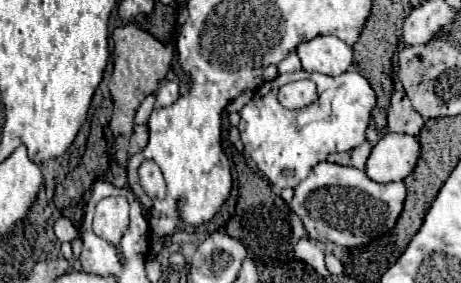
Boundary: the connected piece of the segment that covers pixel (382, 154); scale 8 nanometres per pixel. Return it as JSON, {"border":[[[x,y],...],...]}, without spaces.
{"border":[[[388,132],[372,148],[366,162],[366,174],[374,182],[398,182],[404,180],[416,166],[420,156],[420,144],[416,136]]]}

